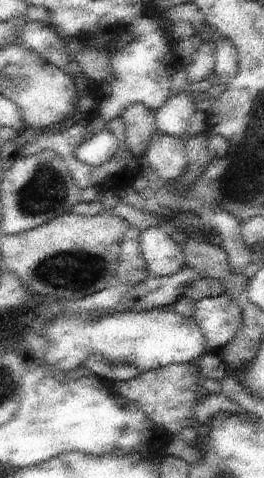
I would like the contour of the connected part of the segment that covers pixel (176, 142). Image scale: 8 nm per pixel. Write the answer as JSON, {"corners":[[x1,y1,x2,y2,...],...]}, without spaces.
{"corners":[[157,132,152,135,144,155,158,176,170,184,177,184,190,170,188,150,180,137]]}

